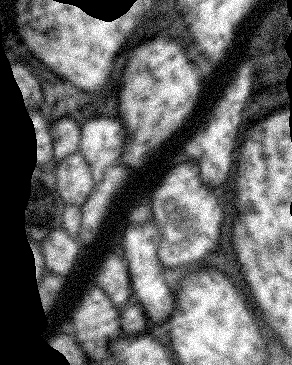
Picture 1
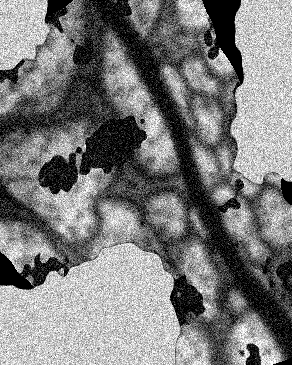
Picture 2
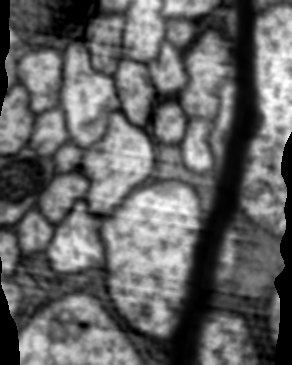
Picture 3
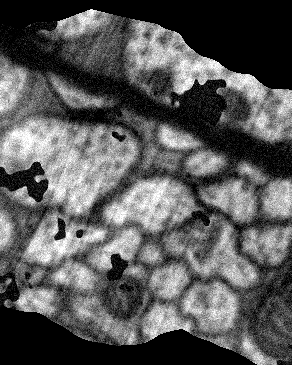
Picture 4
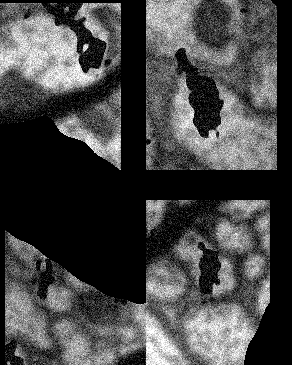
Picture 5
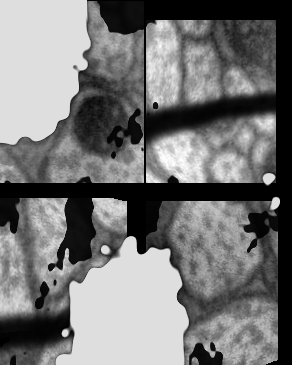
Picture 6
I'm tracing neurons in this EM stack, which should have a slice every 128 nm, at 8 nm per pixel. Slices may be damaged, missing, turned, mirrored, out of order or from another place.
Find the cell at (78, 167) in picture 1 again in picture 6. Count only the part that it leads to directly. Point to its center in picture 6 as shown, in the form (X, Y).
(226, 170)

